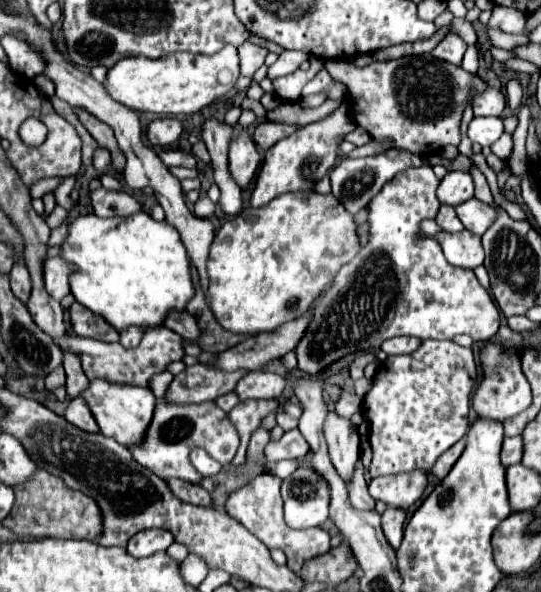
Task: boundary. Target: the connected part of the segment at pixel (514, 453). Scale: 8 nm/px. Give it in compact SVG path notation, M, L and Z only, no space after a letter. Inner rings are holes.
M505 437L501 449L501 463L505 467L519 463L523 457L523 439L521 437Z

